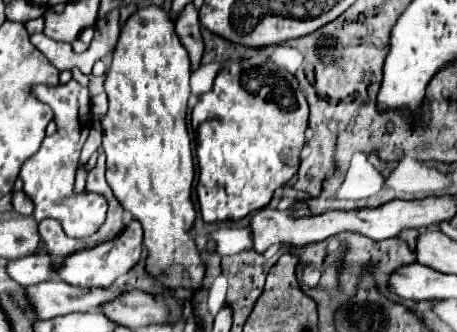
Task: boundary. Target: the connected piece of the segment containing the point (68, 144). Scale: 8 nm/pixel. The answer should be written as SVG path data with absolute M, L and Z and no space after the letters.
M70 81L66 85L42 85L42 103L50 105L54 111L56 133L50 139L42 141L42 147L36 155L32 155L20 171L20 179L24 181L24 193L34 203L32 217L36 223L42 219L56 219L64 227L68 237L90 237L94 235L106 219L106 199L98 193L74 191L74 175L80 157L80 149L88 137L90 129L90 95L88 89L78 81Z

